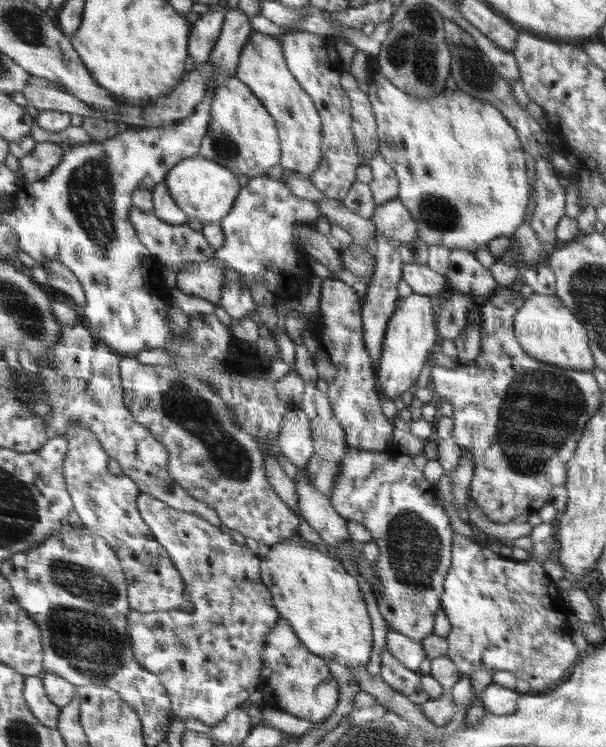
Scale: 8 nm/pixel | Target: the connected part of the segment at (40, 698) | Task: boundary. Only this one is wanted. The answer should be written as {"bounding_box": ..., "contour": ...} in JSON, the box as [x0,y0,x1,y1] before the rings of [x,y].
{"bounding_box":[23,676,61,728],"contour":[[[25,676],[23,698],[31,714],[40,720],[44,726],[57,728],[61,709],[46,696],[41,676]]]}

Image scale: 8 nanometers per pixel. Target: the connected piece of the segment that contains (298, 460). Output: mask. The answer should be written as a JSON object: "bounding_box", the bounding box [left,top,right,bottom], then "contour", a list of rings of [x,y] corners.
{"bounding_box":[278,407,313,468],"contour":[[[291,407],[282,420],[278,449],[288,462],[304,468],[313,455],[310,418],[301,408]]]}

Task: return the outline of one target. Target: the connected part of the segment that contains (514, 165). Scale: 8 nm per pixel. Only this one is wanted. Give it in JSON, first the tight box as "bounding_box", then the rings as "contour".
{"bounding_box":[367,72,530,252],"contour":[[[379,72],[372,80],[367,80],[368,98],[371,102],[372,112],[377,122],[378,148],[377,153],[385,158],[385,162],[393,167],[394,173],[399,181],[398,199],[404,204],[405,208],[411,212],[412,219],[417,223],[419,229],[419,239],[428,246],[441,244],[449,249],[460,247],[470,252],[476,252],[482,245],[488,244],[498,236],[512,237],[513,233],[523,224],[526,217],[526,208],[530,199],[527,182],[525,158],[520,139],[516,134],[516,129],[508,123],[504,115],[490,104],[488,101],[476,99],[470,94],[457,89],[451,90],[446,87],[438,95],[432,97],[414,97],[400,88],[396,88],[384,75]]]}

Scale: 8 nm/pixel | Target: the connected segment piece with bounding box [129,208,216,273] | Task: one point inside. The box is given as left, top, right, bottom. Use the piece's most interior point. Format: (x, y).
(172, 247)

